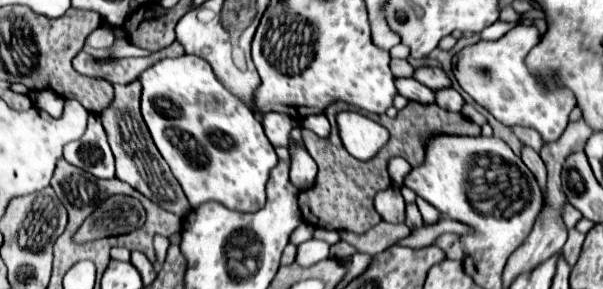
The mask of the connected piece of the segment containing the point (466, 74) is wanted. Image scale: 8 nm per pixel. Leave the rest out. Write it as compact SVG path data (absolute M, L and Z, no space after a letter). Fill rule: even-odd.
M516 24L498 40L480 40L462 48L456 56L454 76L462 90L468 92L480 106L484 106L498 122L506 126L520 124L534 128L540 132L544 142L554 142L568 126L568 114L576 106L576 100L564 86L546 92L526 68L524 58L538 42L540 34L534 26Z

